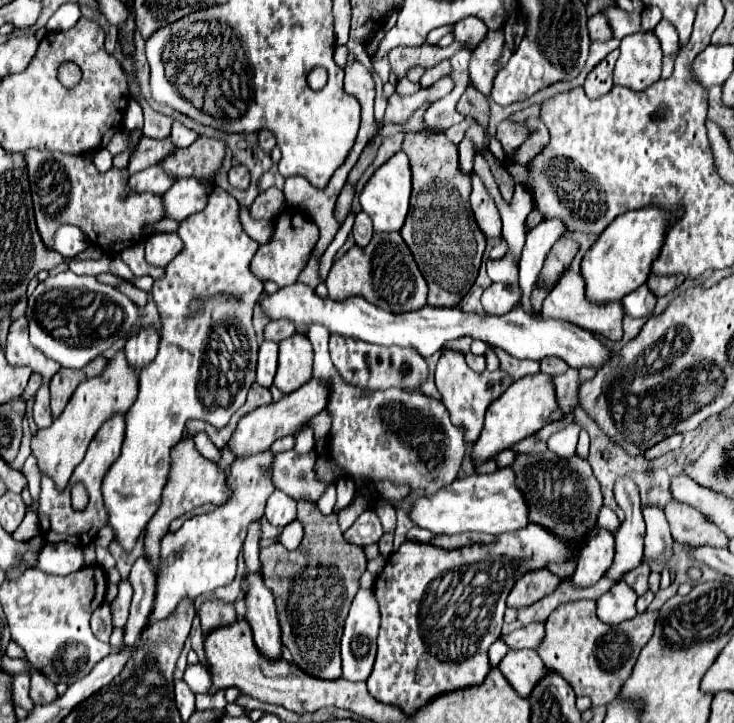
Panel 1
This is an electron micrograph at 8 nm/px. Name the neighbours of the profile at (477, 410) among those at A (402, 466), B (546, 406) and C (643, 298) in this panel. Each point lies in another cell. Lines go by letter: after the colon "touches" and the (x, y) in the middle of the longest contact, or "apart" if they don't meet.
A: touches (454, 424)
B: touches (485, 413)
C: apart

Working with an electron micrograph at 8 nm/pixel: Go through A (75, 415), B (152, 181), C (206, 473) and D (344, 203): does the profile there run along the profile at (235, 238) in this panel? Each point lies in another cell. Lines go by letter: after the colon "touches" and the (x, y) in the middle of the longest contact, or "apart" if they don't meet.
A: touches (137, 391)
B: apart
C: touches (164, 486)
D: apart

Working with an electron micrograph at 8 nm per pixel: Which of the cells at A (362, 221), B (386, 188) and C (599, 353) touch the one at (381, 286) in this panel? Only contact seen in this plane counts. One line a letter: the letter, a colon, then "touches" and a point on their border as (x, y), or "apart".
A: touches (367, 245)
B: touches (386, 232)
C: touches (375, 305)

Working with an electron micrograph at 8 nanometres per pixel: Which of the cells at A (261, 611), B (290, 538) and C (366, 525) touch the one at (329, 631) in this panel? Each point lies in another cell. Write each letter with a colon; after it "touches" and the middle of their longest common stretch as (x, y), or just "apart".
A: touches (275, 607)
B: touches (289, 549)
C: touches (352, 543)

